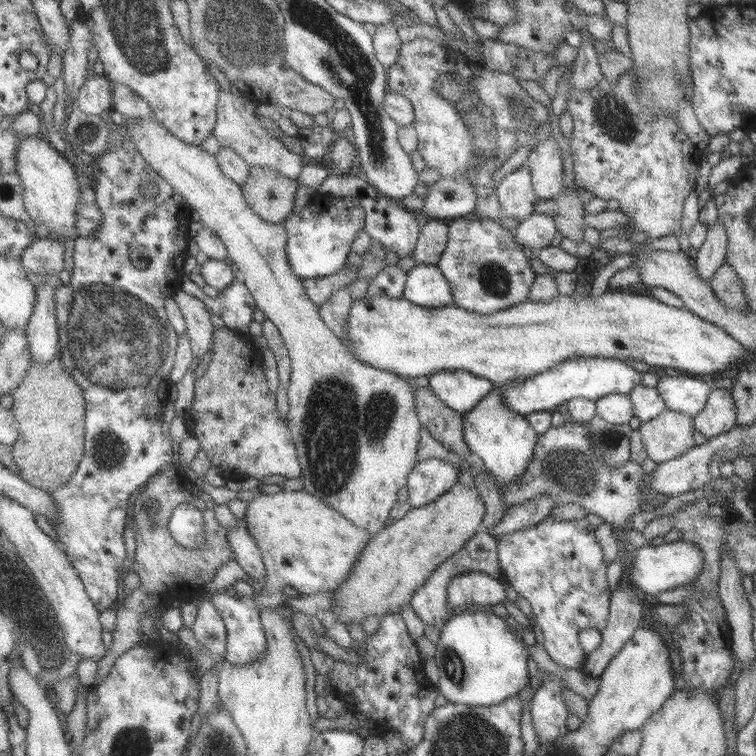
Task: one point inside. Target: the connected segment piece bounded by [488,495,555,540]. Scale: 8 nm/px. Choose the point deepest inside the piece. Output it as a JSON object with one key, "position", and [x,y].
{"position":[518,517]}

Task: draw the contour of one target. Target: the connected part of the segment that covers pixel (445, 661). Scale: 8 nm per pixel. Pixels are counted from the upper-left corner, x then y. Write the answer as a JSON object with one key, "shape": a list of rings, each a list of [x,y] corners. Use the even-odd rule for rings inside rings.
{"shape":[[[464,610],[447,621],[436,643],[435,661],[439,668],[439,690],[448,701],[469,706],[493,706],[519,694],[529,685],[529,666],[527,659],[531,659],[530,648],[525,646],[520,636],[517,638],[511,632],[509,624],[501,616],[491,611]]]}

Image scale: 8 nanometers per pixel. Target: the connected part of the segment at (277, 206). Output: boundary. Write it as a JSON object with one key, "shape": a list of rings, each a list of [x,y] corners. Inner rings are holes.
{"shape":[[[256,166],[251,168],[249,180],[242,188],[247,202],[261,218],[279,224],[295,208],[299,182]]]}

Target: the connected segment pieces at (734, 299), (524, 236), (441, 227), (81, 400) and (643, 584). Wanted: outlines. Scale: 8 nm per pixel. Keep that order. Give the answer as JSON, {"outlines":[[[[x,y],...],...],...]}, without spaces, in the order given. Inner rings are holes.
{"outlines":[[[[725,261],[721,263],[721,266],[713,273],[713,277],[709,279],[708,285],[715,293],[715,297],[728,310],[740,310],[740,312],[747,310],[741,283],[737,278],[737,273],[731,269],[729,263],[725,263]]],[[[535,212],[520,221],[514,228],[513,234],[519,244],[537,252],[549,246],[557,231],[549,214]]],[[[430,219],[422,227],[421,234],[414,250],[418,264],[437,265],[449,242],[450,225],[440,219]]],[[[60,355],[45,365],[32,363],[24,382],[11,393],[14,399],[12,411],[19,421],[20,437],[12,455],[19,466],[21,476],[31,485],[42,489],[59,489],[75,475],[86,454],[86,398],[84,389],[65,371]]],[[[680,538],[670,543],[657,541],[639,548],[635,547],[633,560],[629,566],[631,571],[626,575],[629,582],[637,589],[657,596],[661,592],[693,583],[693,580],[697,579],[701,567],[703,567],[703,552],[693,542]]]]}

